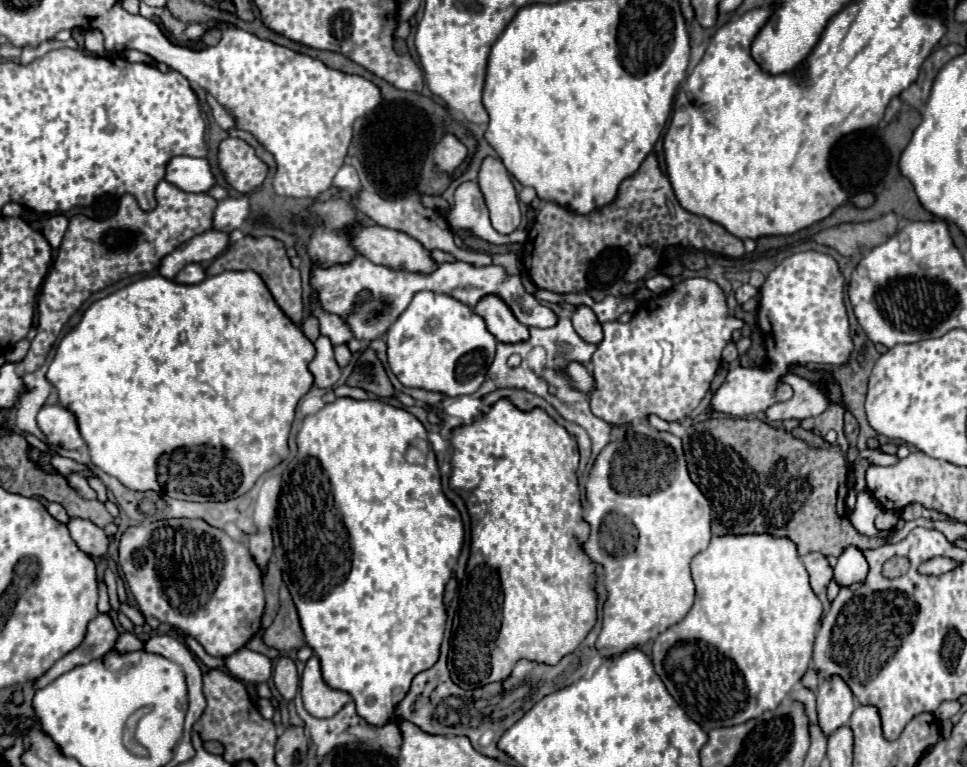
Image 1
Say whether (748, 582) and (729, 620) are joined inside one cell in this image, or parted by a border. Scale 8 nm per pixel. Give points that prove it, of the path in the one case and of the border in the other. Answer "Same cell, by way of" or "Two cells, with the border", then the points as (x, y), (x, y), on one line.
Same cell, by way of (734, 592)

